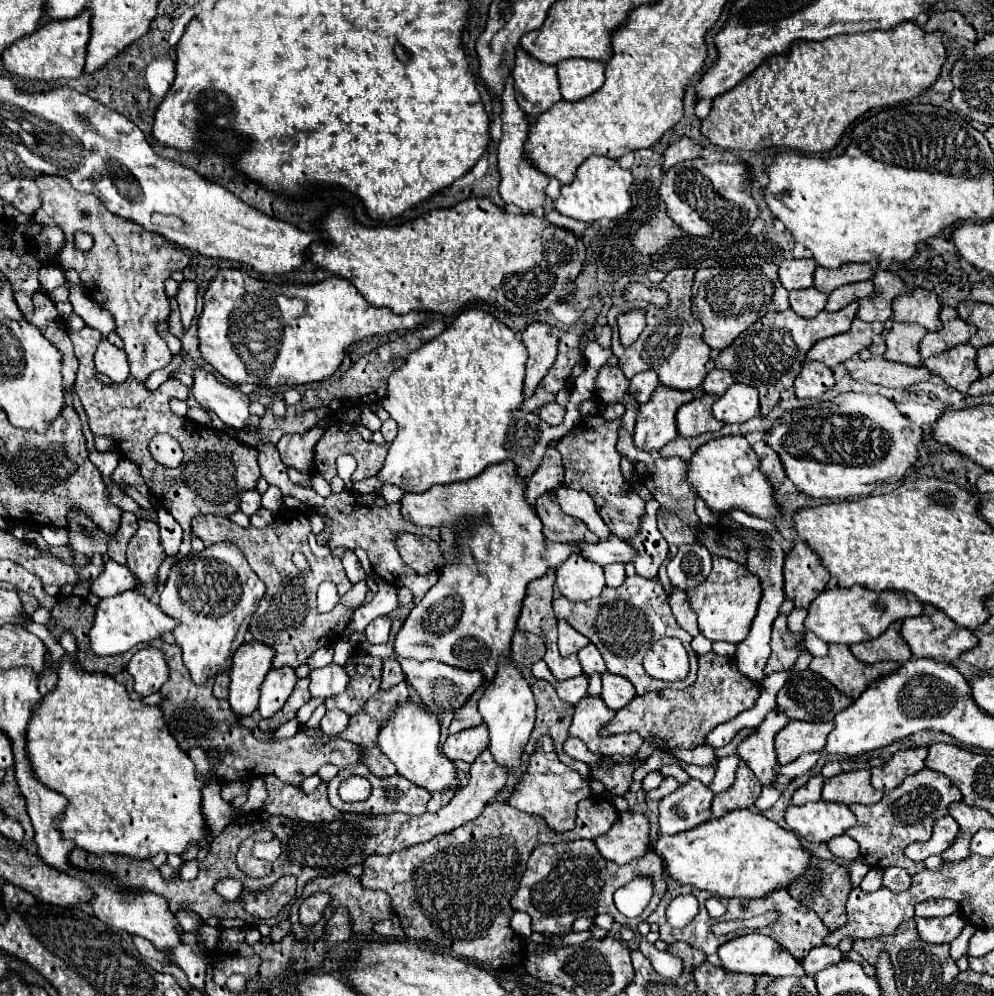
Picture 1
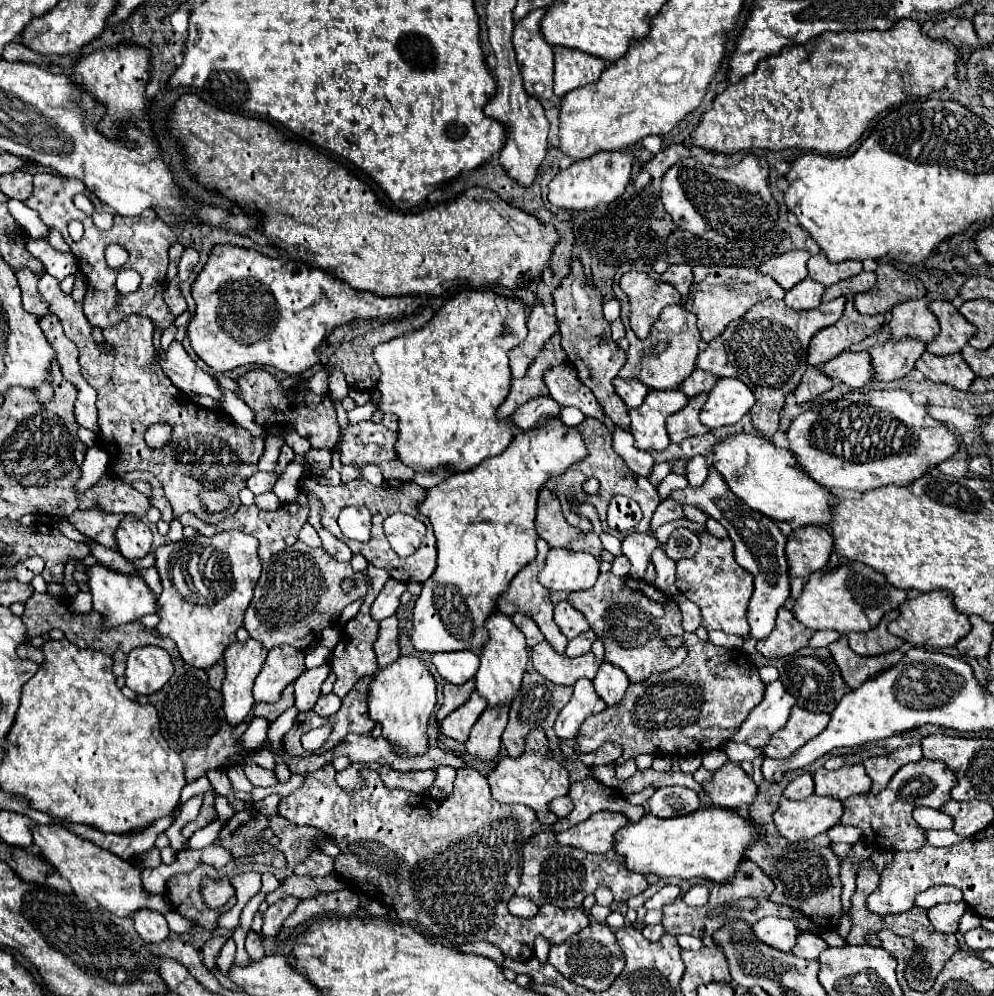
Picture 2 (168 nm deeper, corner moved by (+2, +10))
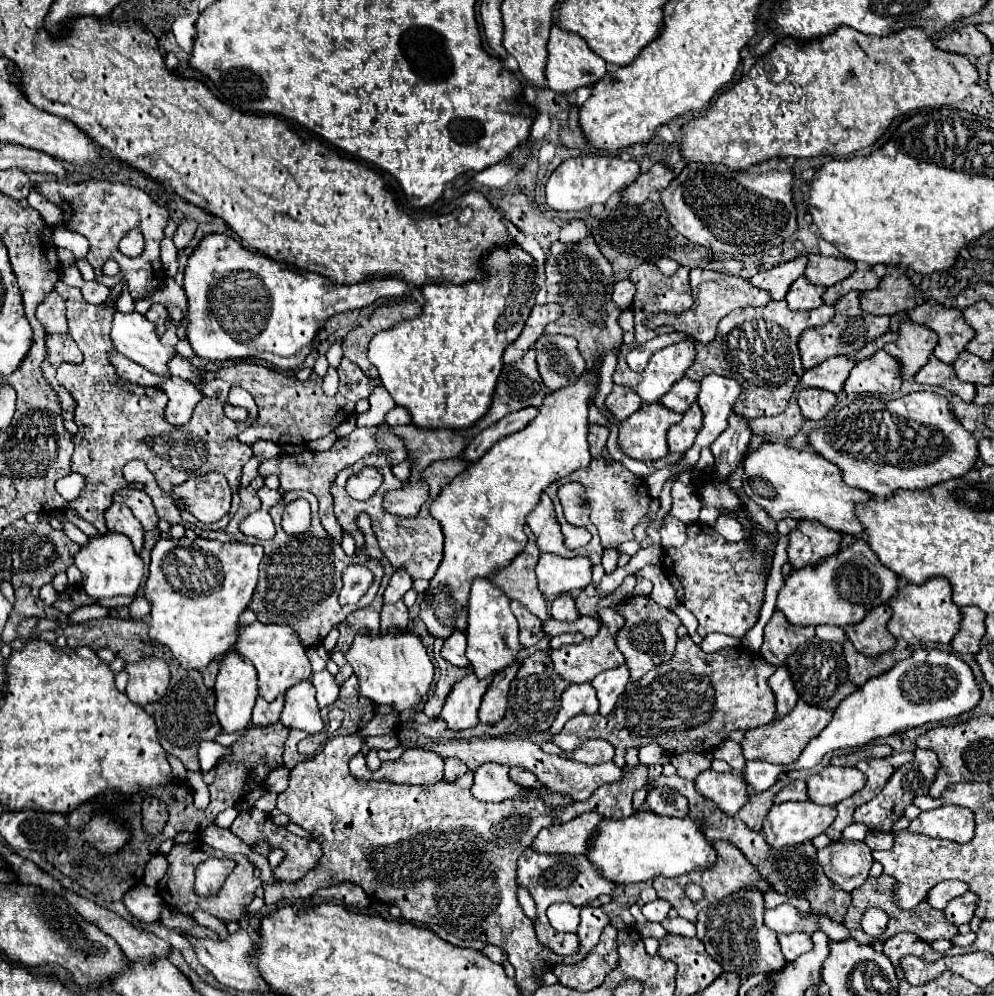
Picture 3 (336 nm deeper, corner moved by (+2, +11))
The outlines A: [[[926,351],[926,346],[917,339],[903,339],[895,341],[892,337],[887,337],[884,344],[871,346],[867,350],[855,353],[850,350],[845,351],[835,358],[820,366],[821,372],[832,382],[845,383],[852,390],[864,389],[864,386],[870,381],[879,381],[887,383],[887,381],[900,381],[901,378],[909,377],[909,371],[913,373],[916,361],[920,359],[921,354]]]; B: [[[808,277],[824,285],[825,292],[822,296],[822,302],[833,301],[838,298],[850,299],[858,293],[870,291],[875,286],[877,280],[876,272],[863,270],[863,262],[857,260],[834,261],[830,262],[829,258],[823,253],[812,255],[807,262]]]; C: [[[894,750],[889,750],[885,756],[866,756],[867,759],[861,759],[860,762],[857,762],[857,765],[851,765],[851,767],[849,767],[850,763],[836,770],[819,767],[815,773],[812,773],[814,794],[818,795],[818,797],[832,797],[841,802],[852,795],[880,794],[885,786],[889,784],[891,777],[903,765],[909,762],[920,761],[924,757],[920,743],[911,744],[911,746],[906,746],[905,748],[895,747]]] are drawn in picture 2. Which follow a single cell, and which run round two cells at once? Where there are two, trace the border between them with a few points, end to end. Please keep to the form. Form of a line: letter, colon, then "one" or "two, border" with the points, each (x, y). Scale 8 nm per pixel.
A: two, border (867, 350), (870, 360), (870, 380)
B: two, border (863, 271), (861, 270), (854, 276), (839, 280), (826, 288)
C: two, border (860, 761), (871, 781), (868, 792)

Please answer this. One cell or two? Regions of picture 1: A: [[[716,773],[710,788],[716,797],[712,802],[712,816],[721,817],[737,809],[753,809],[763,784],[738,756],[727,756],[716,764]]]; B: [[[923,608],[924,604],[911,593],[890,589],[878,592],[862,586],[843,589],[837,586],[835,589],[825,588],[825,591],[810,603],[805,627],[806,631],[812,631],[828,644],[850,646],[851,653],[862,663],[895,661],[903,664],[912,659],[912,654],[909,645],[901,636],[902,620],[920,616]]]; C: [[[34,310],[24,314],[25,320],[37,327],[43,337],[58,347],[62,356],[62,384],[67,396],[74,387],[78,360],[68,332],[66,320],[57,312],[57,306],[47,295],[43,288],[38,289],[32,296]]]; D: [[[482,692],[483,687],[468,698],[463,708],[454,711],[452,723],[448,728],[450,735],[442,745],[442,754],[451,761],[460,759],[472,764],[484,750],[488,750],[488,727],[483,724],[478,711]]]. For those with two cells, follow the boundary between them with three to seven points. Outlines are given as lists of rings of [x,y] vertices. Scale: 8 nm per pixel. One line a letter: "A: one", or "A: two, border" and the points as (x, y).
A: two, border (740, 760), (735, 769), (732, 783), (726, 789), (716, 794)
B: two, border (901, 620), (895, 620), (878, 636), (850, 646)
C: one
D: two, border (482, 724), (459, 730), (450, 735)

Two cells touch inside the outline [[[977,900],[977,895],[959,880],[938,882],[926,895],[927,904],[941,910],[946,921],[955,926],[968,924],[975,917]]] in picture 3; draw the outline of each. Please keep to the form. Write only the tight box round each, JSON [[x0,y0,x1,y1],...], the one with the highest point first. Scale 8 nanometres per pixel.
[[926,880,969,911],[942,891,977,926]]

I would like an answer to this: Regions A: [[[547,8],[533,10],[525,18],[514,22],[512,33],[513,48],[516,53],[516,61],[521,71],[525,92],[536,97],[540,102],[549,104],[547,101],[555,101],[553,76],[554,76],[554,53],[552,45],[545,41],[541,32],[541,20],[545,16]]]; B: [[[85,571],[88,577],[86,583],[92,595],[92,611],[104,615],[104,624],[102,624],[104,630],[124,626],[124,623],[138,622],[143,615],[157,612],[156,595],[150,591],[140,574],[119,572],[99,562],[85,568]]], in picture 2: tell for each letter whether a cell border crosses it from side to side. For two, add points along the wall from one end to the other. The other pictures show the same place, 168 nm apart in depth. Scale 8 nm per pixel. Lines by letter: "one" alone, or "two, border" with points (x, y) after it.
A: one
B: one

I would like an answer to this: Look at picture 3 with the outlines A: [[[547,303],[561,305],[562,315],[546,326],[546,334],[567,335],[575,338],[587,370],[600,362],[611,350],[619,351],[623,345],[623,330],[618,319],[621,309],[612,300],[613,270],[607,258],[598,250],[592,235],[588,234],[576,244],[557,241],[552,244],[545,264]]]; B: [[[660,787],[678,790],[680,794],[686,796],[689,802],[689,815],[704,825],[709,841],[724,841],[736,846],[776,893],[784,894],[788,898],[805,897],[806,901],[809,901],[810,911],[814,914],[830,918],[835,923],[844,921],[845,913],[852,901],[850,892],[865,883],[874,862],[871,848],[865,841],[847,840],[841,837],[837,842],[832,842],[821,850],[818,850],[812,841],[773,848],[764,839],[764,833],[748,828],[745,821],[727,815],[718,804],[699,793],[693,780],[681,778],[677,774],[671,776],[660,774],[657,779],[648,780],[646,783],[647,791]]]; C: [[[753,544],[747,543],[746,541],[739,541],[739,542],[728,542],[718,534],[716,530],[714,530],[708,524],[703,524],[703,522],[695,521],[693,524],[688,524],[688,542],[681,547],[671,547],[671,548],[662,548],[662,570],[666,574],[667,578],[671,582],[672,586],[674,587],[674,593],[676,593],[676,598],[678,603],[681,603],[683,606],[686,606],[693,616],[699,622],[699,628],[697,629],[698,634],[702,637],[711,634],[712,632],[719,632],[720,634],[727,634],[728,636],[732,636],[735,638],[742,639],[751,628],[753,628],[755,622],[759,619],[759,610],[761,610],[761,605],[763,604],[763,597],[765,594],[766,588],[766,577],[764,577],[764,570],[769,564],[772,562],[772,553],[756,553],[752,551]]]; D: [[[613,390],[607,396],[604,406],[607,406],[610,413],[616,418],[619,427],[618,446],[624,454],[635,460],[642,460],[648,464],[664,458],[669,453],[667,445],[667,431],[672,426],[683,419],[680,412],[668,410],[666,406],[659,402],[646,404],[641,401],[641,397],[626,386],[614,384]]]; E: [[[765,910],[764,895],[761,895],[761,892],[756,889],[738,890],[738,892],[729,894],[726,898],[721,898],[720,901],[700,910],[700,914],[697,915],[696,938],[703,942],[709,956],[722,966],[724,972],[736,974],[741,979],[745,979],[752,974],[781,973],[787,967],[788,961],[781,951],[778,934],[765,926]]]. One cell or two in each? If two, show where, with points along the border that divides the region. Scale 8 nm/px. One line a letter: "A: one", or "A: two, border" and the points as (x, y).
A: one
B: two, border (818, 850), (816, 857), (824, 873), (849, 893)
C: one
D: two, border (644, 403), (630, 414), (617, 424)
E: one

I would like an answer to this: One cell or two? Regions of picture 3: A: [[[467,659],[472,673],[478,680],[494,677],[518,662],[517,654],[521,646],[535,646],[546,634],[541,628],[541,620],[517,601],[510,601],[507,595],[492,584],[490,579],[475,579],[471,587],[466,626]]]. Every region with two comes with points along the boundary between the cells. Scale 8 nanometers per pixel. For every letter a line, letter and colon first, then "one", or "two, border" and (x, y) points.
A: two, border (510, 601), (509, 607), (516, 619), (518, 637), (522, 644)

